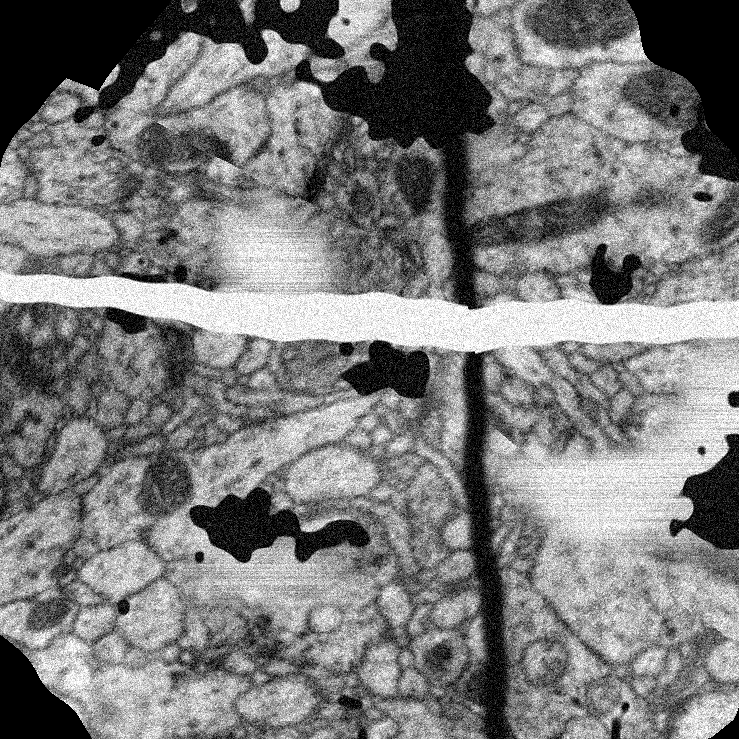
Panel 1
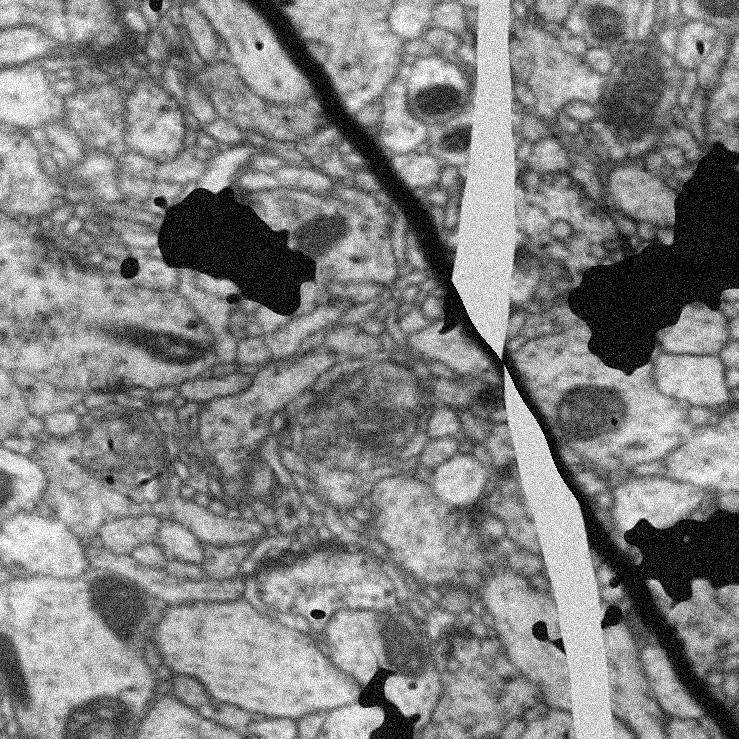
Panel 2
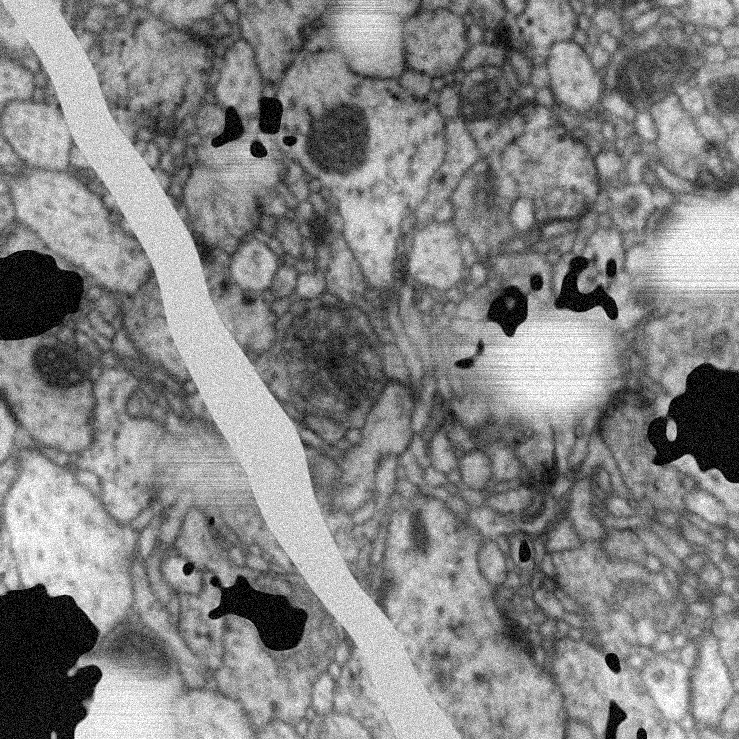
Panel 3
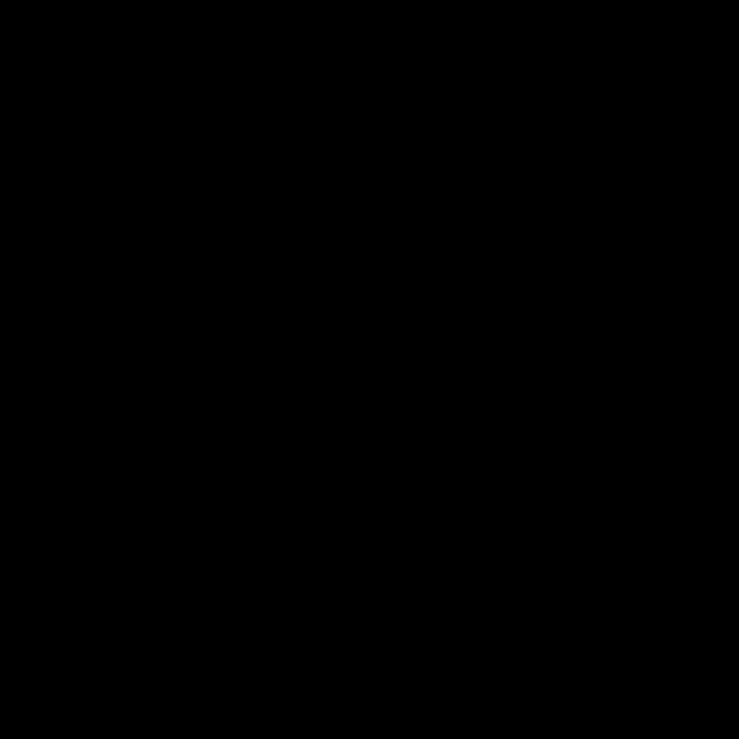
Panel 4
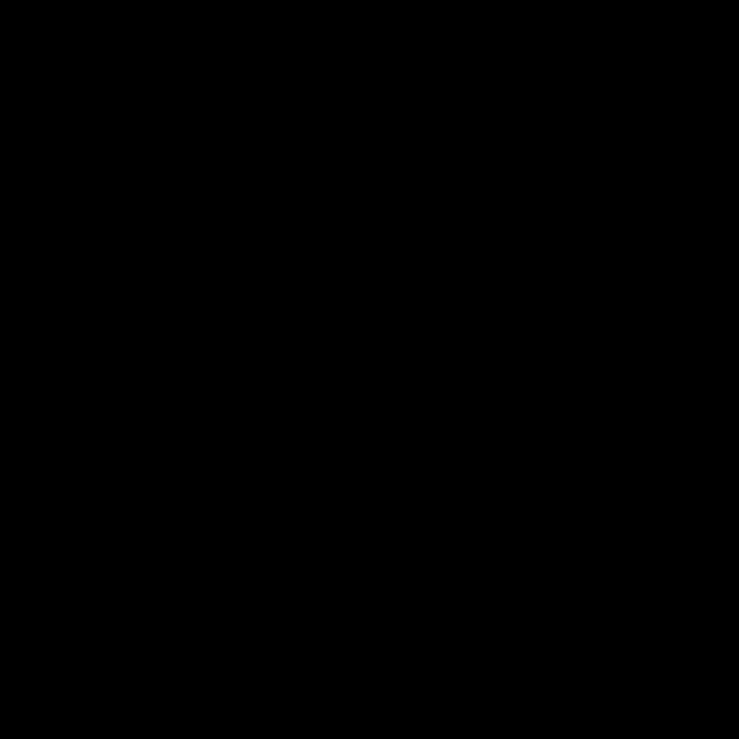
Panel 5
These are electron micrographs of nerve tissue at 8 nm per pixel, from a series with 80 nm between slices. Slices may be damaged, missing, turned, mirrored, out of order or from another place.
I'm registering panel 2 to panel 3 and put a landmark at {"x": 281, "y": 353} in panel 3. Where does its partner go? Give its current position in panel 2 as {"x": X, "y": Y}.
{"x": 362, "y": 471}

